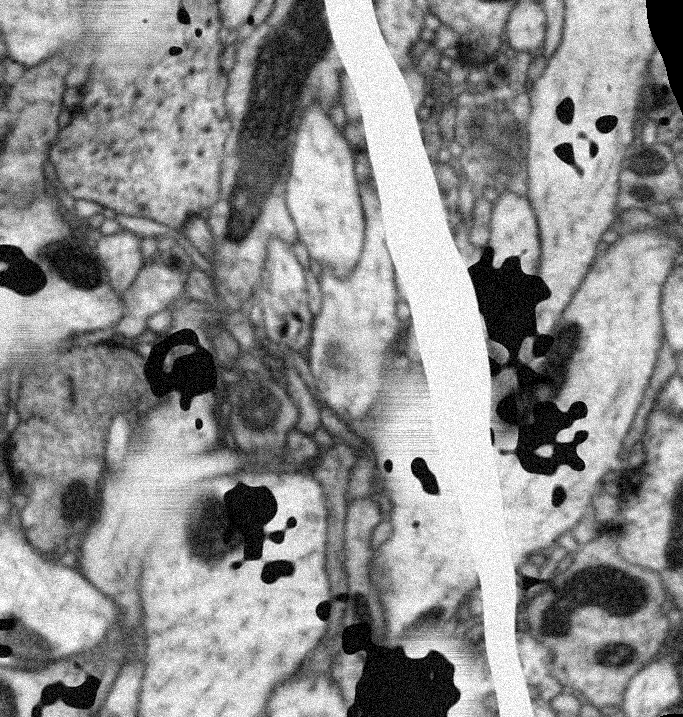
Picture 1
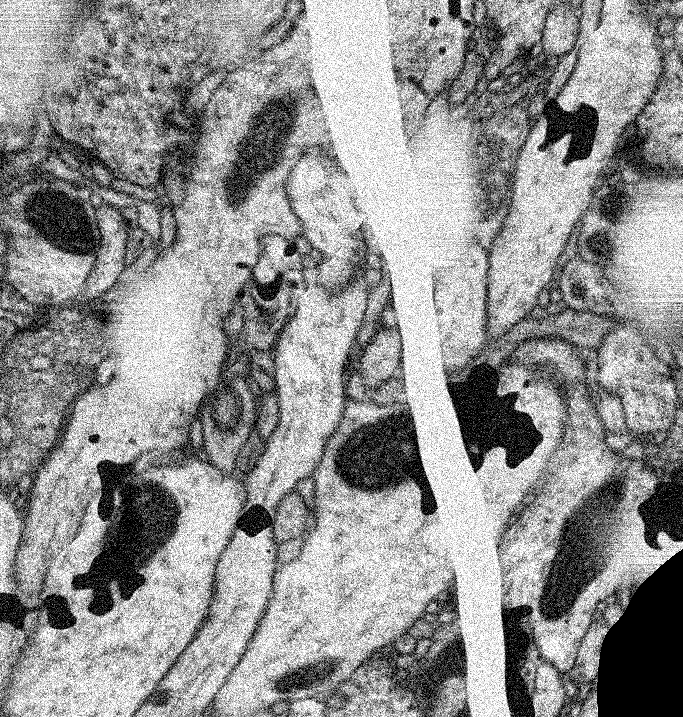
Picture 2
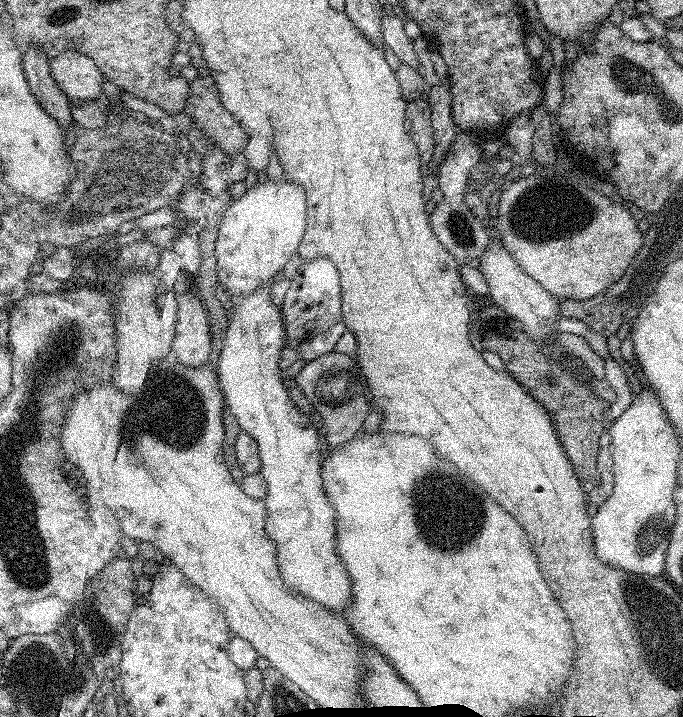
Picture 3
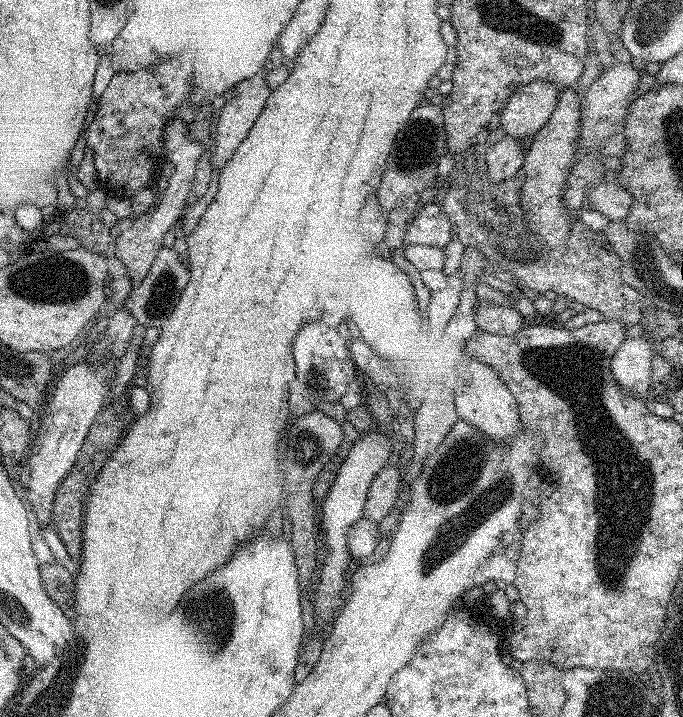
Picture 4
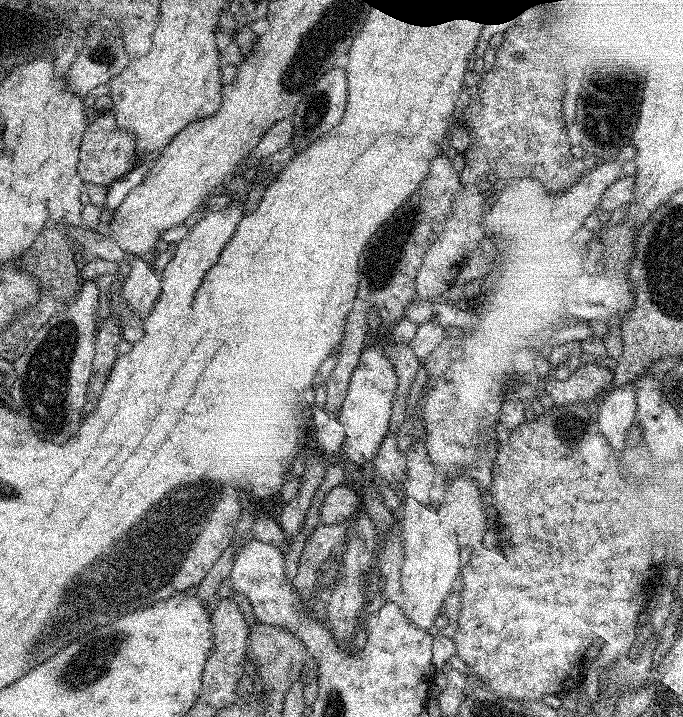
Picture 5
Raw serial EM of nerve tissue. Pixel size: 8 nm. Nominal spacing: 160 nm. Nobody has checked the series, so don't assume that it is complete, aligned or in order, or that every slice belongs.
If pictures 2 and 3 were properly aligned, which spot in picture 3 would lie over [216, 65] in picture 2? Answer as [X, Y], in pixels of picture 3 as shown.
[381, 25]

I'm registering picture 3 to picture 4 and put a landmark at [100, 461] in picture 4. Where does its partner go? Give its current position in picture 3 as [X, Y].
[536, 386]

